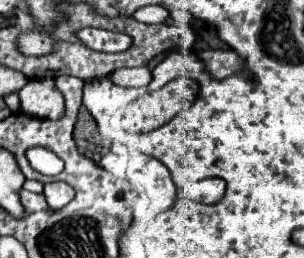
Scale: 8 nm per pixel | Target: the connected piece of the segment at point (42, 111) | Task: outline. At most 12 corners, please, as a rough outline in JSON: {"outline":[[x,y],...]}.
{"outline":[[31,79],[21,91],[21,113],[63,115],[53,79]]}

